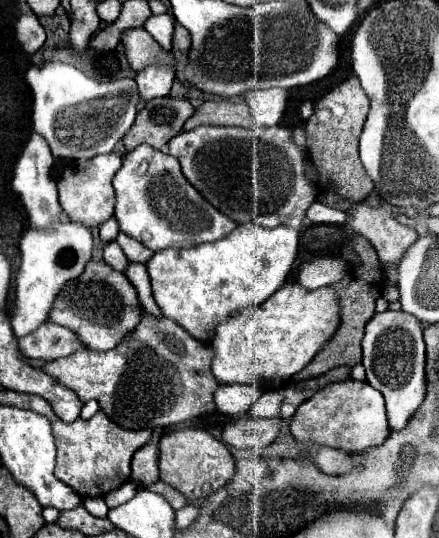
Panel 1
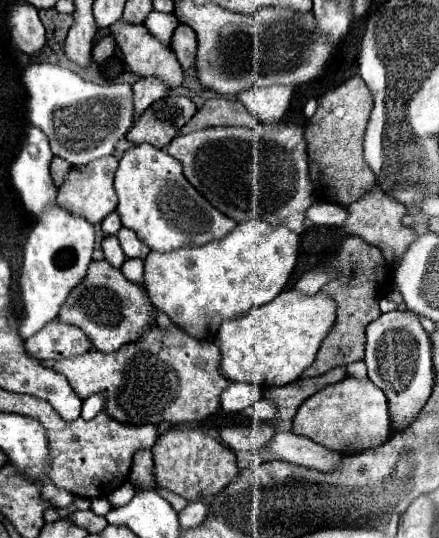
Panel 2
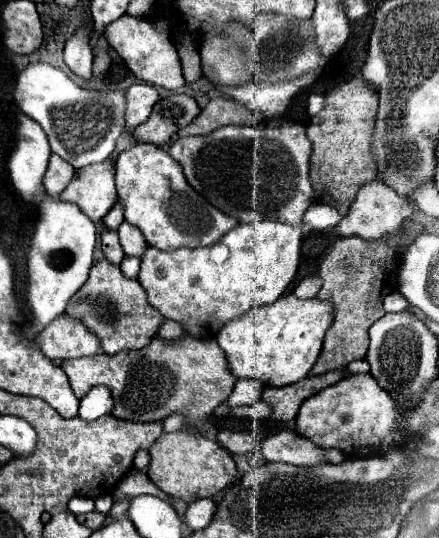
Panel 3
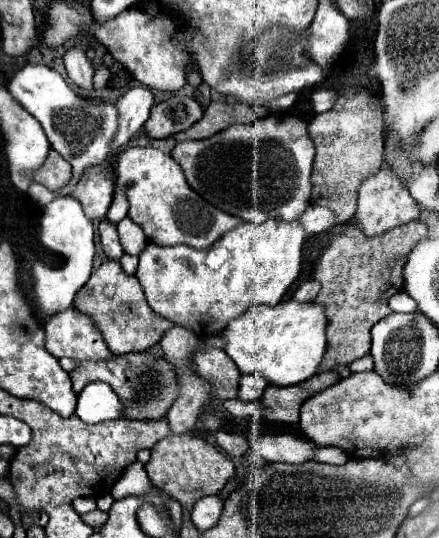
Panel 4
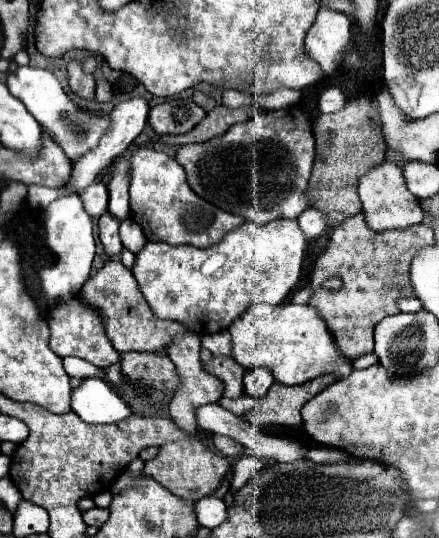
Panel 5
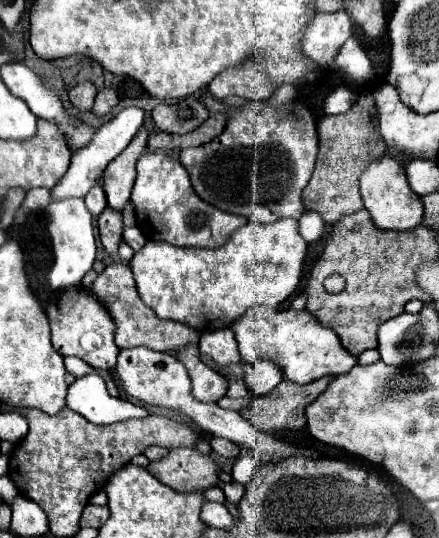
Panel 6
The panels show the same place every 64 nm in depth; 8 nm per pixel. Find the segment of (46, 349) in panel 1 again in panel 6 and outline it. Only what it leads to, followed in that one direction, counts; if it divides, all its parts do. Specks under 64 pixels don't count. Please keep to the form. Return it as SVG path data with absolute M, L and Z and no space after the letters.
M84 286L68 288L68 292L58 294L60 296L56 296L46 310L52 328L52 346L56 352L62 356L78 356L94 368L114 370L120 350L114 344L114 322L106 308L94 296L90 296Z

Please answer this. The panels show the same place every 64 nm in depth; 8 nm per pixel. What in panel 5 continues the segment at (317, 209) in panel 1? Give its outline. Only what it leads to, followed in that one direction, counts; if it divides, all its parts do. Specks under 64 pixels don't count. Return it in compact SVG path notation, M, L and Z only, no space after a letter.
M308 208L302 216L298 216L298 224L306 238L318 238L328 226L328 214L316 208Z

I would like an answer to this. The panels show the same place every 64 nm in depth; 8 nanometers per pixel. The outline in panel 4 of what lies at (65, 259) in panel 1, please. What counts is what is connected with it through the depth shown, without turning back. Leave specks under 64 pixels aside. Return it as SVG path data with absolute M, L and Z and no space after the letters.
M58 196L56 200L44 206L44 214L40 220L40 244L60 256L60 264L44 264L36 260L32 264L32 278L34 278L34 304L38 308L40 320L48 320L50 316L70 308L72 298L84 286L92 272L94 260L94 226L82 212L78 200L70 196Z

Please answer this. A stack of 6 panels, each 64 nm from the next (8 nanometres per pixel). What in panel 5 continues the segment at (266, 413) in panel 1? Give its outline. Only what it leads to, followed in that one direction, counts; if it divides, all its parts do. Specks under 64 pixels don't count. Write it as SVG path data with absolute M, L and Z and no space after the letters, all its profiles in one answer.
M242 394L242 396L236 398L236 400L232 400L232 398L220 398L220 404L222 404L224 408L228 408L230 412L234 412L236 416L244 416L244 410L246 410L246 414L252 412L252 408L256 406L256 400L250 398L248 394Z

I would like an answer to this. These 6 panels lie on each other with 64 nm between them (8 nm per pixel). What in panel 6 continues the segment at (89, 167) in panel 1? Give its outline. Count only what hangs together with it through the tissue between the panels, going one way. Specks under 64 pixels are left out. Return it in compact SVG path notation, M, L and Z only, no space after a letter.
M96 184L96 186L86 194L84 202L86 202L86 208L90 210L90 214L92 214L92 216L100 216L100 214L104 212L104 208L108 206L108 204L106 204L104 188L102 188L100 184Z

